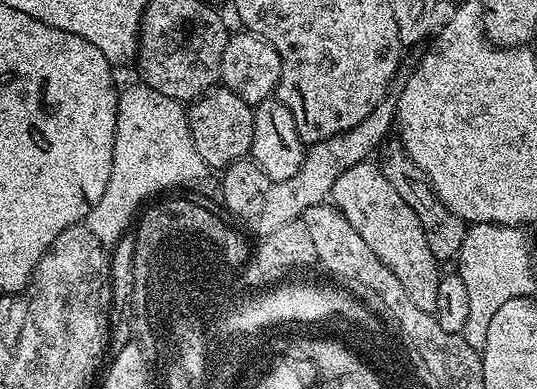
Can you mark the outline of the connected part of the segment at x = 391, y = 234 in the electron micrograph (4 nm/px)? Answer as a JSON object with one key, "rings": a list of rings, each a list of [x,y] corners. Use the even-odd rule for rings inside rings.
{"rings":[[[365,161],[346,169],[346,173],[334,181],[330,199],[337,210],[345,215],[355,232],[370,245],[375,257],[402,281],[403,288],[415,305],[418,305],[418,309],[435,312],[442,274],[441,264],[434,253],[430,253],[422,221],[418,221],[414,209],[406,205],[406,201],[398,194],[398,189],[386,181],[379,166],[375,162]]]}

